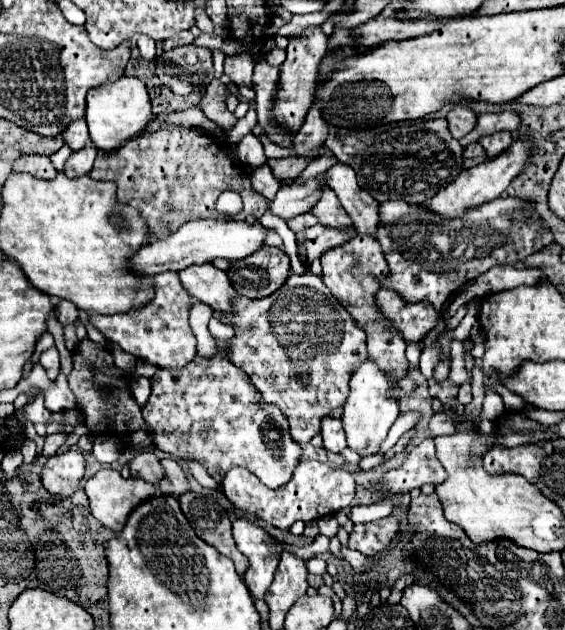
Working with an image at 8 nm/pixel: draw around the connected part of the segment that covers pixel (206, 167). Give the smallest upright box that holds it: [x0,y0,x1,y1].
[89,125,267,239]

